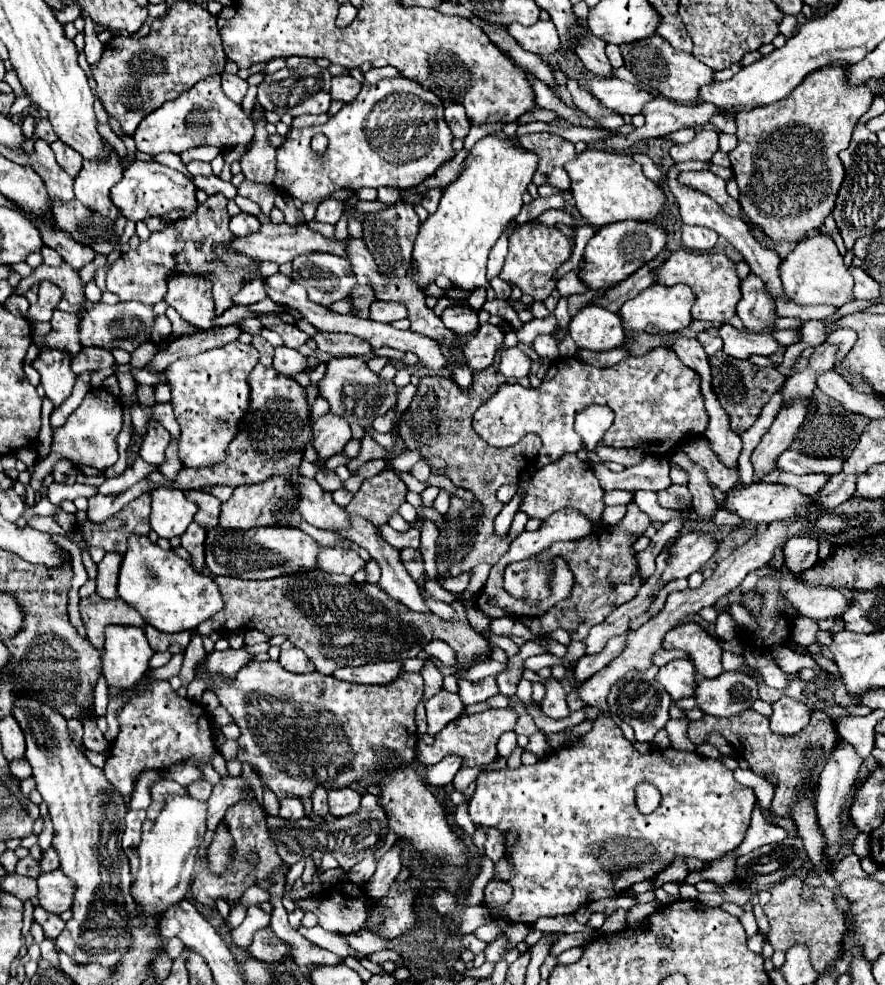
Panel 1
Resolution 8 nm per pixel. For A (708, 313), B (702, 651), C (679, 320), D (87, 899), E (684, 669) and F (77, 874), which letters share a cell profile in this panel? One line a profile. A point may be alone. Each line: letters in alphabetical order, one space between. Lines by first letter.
A
B
C
D F
E

